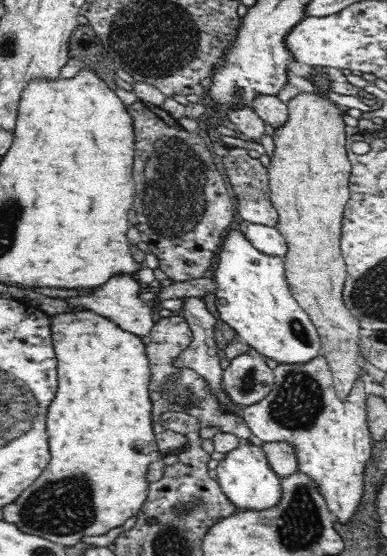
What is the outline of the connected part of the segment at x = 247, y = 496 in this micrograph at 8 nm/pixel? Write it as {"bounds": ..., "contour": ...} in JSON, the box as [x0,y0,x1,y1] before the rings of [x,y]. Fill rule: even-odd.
{"bounds":[216,440,282,512],"contour":[[[246,440],[241,441],[237,450],[229,452],[216,468],[219,488],[239,512],[265,512],[277,508],[282,499],[282,481],[271,471],[262,448],[250,446]]]}

